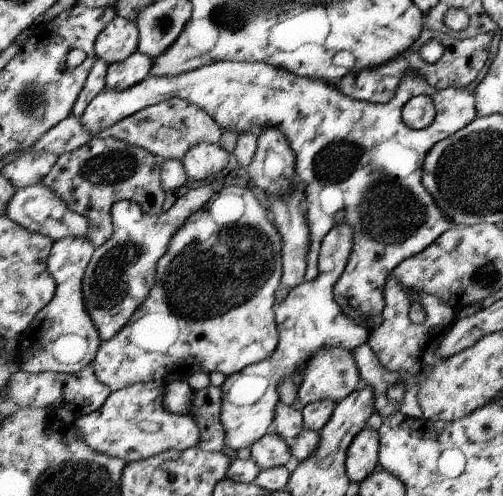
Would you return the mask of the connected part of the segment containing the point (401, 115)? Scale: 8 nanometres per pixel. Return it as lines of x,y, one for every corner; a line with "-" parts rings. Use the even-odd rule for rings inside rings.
223,60
220,62
215,62
214,64
200,67
199,69
188,71
185,74
179,74
176,76
154,76
149,75
143,80
143,83
132,87
127,91
115,91
106,88
101,95
98,95
87,108
85,115
81,118
82,123
86,129
95,136
99,136
107,131
110,127
121,123
124,119
143,111
143,108
155,105
156,103
171,99
171,98
183,98
184,100
190,101
206,111
223,129
223,131
237,132
239,135
253,134
258,138
268,127
274,126
275,128
281,129
285,137
288,139
290,146
294,150
294,154
297,156
297,181
305,185
306,199
305,199
305,214
307,215
307,223
310,226
310,251
309,251
309,265
306,267
306,277
305,281
311,281
318,277
318,259
321,257
321,247
325,240
327,234
334,229
335,226
339,224
347,224
351,226
353,230
352,233
352,248
344,267
341,277
337,280
334,285
334,298
337,300
339,307
342,311
349,316
349,319
354,320
361,327
366,327
367,332
370,333
373,330
377,330
379,326
382,325
382,311
386,307
385,298
385,287
386,279
390,277
395,269
403,261
411,256
417,255
430,246
437,238
441,237
443,233
450,230
455,225
454,220
452,220
444,211
439,207
439,204
434,200
434,196
431,195
430,191
422,182
422,173
424,172
423,163
425,156
429,153
429,150
443,138
452,136
457,130
463,129
466,125
473,122
475,118
478,117
475,95
469,93
465,88
458,88
457,86
449,86
445,89
438,89
436,87
431,87
430,83
427,83
418,72
408,72
402,82
397,88
396,94
393,96
391,101
386,104
376,104
369,103
365,100
355,99
353,96
345,95
337,87
333,87
327,81
314,80
313,78
308,78
305,76
299,76
294,72
288,72
284,68
276,68
274,65
265,62
235,62
229,60
-
421,94
428,95
431,97
434,103
434,108
436,109
436,116
431,125
426,128
415,130
406,122
405,111
409,101
415,96
420,96

